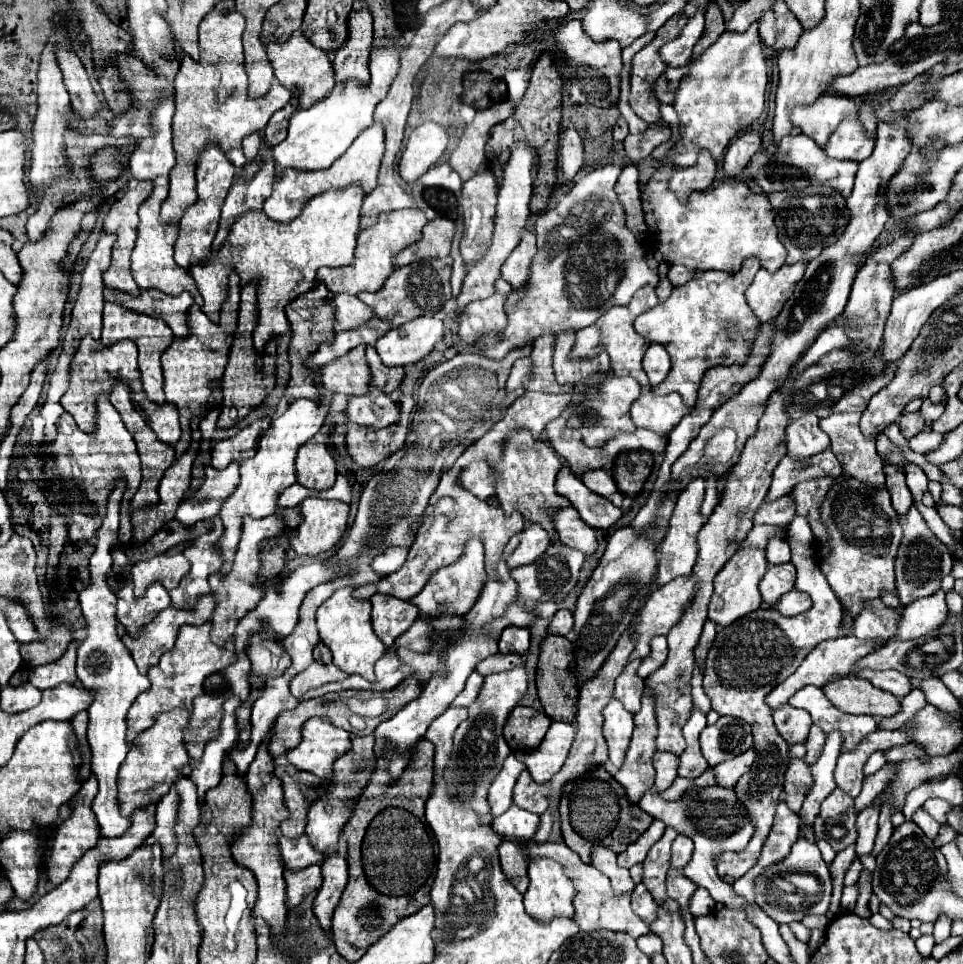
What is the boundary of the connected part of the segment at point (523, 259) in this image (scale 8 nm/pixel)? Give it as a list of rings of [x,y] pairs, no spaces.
[[[532,230],[522,232],[520,244],[514,248],[514,252],[508,256],[508,260],[502,266],[502,278],[510,282],[514,288],[522,288],[522,284],[528,282],[528,264],[530,258],[536,254],[536,236]]]

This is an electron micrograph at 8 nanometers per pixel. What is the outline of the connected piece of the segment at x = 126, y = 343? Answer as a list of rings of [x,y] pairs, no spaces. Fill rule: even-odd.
[[[86,336],[80,342],[80,348],[78,348],[78,352],[74,354],[74,358],[70,362],[70,386],[68,386],[66,394],[62,396],[64,410],[74,416],[80,430],[84,430],[84,432],[94,430],[98,394],[100,392],[108,394],[116,380],[130,382],[128,388],[134,394],[142,392],[142,382],[140,382],[138,364],[136,364],[136,344],[132,340],[120,340],[118,344],[104,346],[102,340],[94,340],[92,336]]]

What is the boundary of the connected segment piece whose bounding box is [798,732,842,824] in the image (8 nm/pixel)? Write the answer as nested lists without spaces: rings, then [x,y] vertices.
[[[828,732],[826,744],[824,744],[818,760],[810,766],[812,776],[814,776],[814,786],[806,796],[802,810],[798,812],[806,824],[814,822],[820,802],[836,788],[834,768],[836,768],[836,758],[840,756],[840,750],[842,750],[842,732]]]

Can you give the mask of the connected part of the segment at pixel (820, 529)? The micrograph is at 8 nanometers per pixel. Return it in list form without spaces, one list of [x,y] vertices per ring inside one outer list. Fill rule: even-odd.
[[[814,478],[808,482],[798,482],[794,486],[794,490],[788,494],[794,502],[796,502],[796,512],[804,518],[808,518],[812,532],[818,540],[822,540],[826,536],[826,528],[820,522],[820,514],[818,514],[818,506],[822,502],[822,498],[826,496],[826,492],[832,486],[832,478]]]

